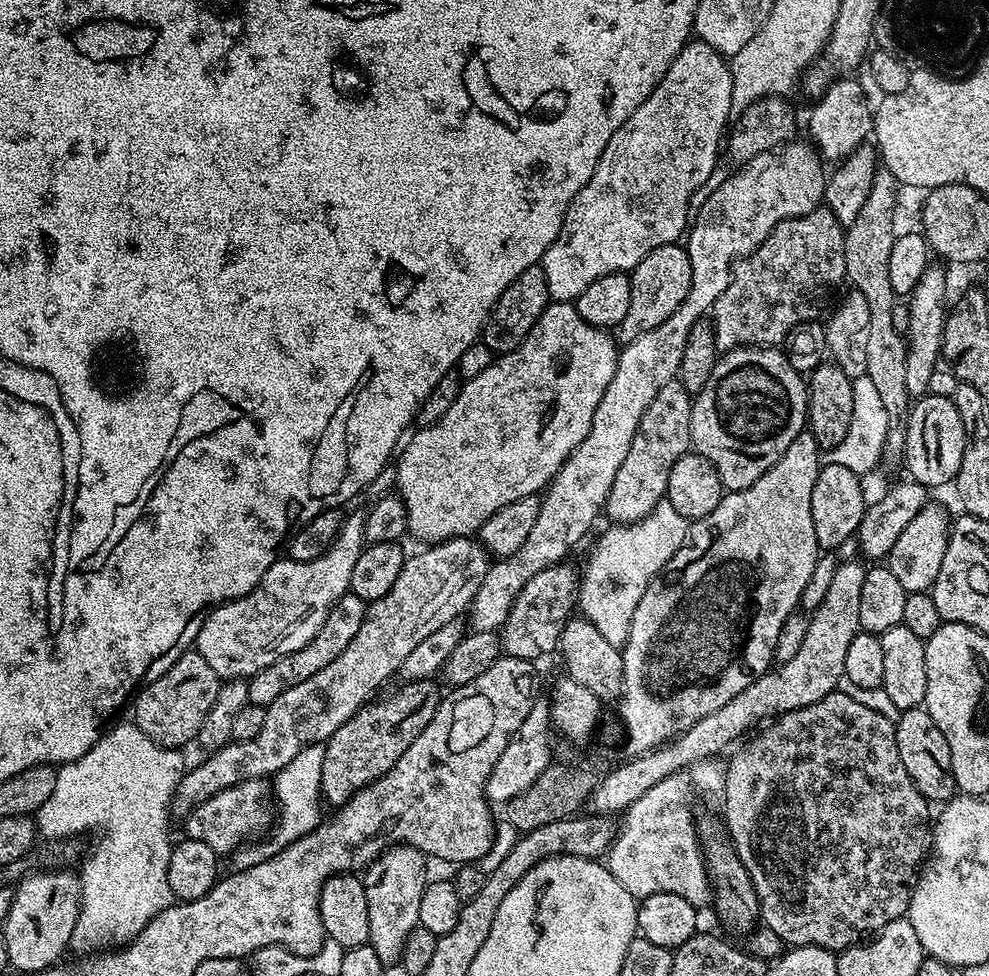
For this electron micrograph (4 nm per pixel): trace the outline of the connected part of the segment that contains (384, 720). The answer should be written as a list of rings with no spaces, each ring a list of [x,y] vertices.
[[[432,678],[401,683],[400,689],[384,701],[380,698],[359,708],[349,720],[342,722],[338,730],[324,744],[322,758],[321,797],[332,806],[345,804],[358,790],[385,776],[402,758],[406,746],[422,734],[422,730],[434,718],[440,705],[442,691]]]

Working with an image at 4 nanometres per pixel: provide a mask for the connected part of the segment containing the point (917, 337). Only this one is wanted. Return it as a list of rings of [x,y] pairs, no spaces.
[[[930,264],[926,273],[922,274],[921,281],[911,292],[906,304],[908,304],[906,388],[909,399],[917,400],[929,393],[936,364],[940,362],[942,356],[944,324],[948,313],[945,272],[936,264]]]

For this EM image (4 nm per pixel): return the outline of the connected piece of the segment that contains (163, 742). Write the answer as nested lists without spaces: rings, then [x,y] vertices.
[[[189,650],[181,654],[178,662],[166,670],[157,681],[147,681],[135,693],[136,727],[146,734],[158,746],[163,748],[183,749],[183,744],[188,744],[200,735],[202,722],[206,722],[206,714],[214,706],[214,698],[218,698],[222,680],[210,670],[206,658],[195,650]]]

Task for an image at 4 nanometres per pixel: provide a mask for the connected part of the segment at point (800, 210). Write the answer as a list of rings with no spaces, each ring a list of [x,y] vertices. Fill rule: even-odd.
[[[789,142],[773,151],[763,152],[747,161],[736,173],[725,175],[717,188],[707,193],[700,213],[695,213],[686,232],[686,247],[690,258],[690,294],[662,326],[654,326],[654,330],[646,330],[646,334],[634,338],[634,342],[623,345],[616,358],[614,378],[610,378],[610,386],[602,394],[602,402],[598,402],[598,410],[594,410],[594,418],[590,422],[590,430],[586,438],[566,458],[566,462],[558,470],[546,491],[543,493],[538,510],[538,518],[530,534],[526,534],[526,542],[514,550],[514,554],[489,563],[486,578],[482,578],[482,586],[474,594],[472,603],[466,612],[466,620],[473,632],[496,632],[504,627],[510,614],[510,606],[514,606],[514,598],[534,578],[534,574],[542,574],[542,570],[552,568],[565,559],[564,556],[588,531],[592,523],[604,512],[604,503],[610,494],[610,486],[614,486],[614,474],[618,474],[618,466],[626,459],[630,450],[630,442],[634,442],[634,434],[638,430],[638,422],[642,422],[642,414],[646,414],[646,406],[654,402],[658,390],[666,386],[666,382],[677,379],[682,350],[686,350],[686,337],[690,334],[690,326],[694,322],[707,317],[712,311],[714,302],[726,290],[732,277],[732,266],[744,256],[749,256],[760,243],[772,233],[774,226],[784,220],[798,218],[802,214],[810,214],[824,199],[824,182],[826,179],[825,161],[811,143],[796,144]]]

